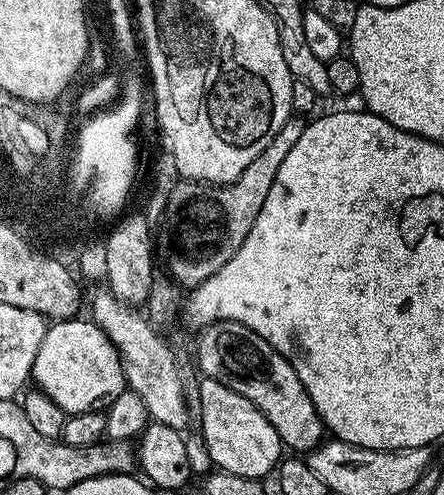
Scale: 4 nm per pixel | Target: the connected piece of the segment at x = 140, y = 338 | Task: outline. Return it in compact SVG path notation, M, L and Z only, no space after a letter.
M108 288L96 289L99 290L91 297L90 316L118 350L126 386L139 395L153 421L183 431L187 428L187 409L173 347L164 336L159 337L160 332L140 310L137 312L132 304L119 300Z

